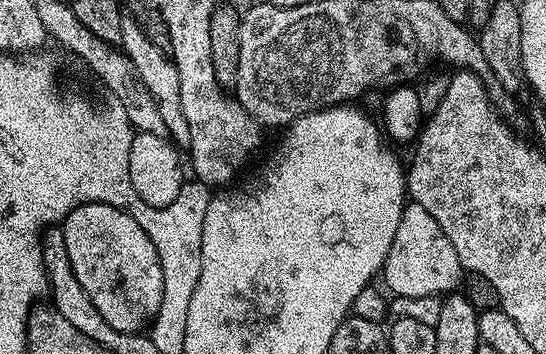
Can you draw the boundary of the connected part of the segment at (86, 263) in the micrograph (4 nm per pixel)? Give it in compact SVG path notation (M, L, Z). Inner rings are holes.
M83 204L78 206L63 220L62 231L66 254L70 258L70 266L74 266L74 278L78 278L78 282L82 284L82 290L86 290L86 294L90 296L90 302L94 302L94 310L98 310L98 314L102 314L102 318L106 318L106 322L110 322L110 326L114 326L114 330L140 332L147 329L156 319L158 306L162 306L162 262L158 262L158 250L154 250L154 242L150 242L150 234L146 234L146 230L142 226L138 226L138 222L134 222L131 214L118 210L109 204Z

